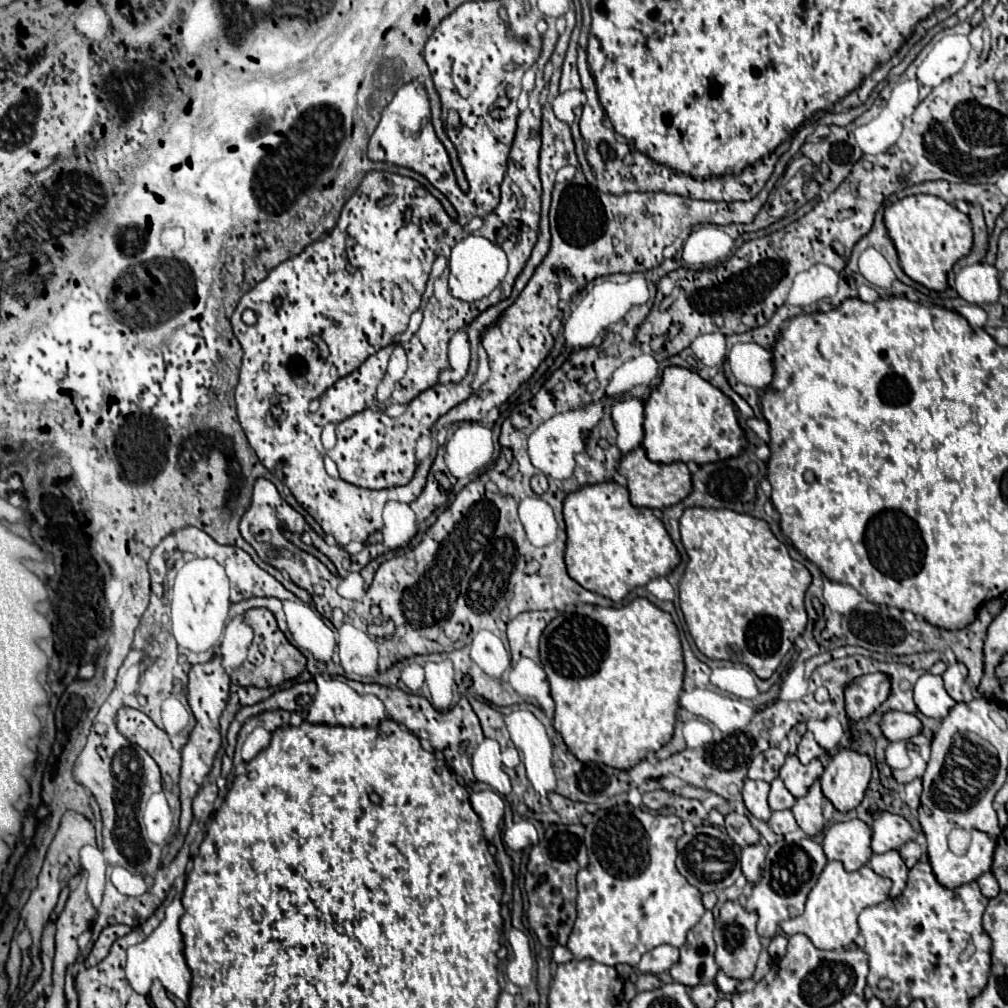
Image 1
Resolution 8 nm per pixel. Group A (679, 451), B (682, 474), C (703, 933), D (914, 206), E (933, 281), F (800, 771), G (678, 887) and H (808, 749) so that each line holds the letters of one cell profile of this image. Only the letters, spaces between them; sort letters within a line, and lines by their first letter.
A
B
C
D E
F
G
H

